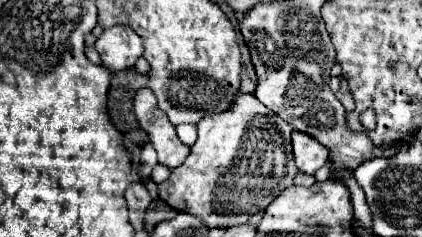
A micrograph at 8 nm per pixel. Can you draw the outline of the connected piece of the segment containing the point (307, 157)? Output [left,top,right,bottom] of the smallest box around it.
[293,130,329,174]

